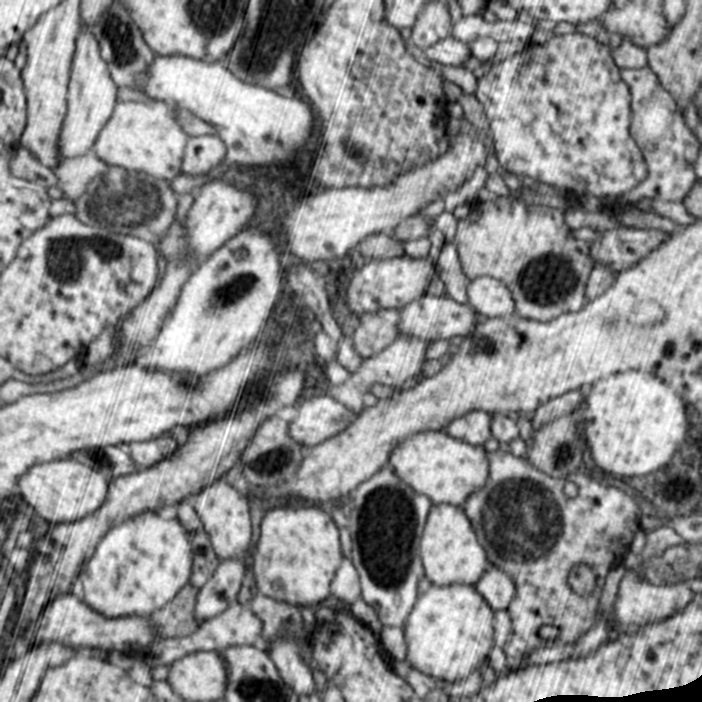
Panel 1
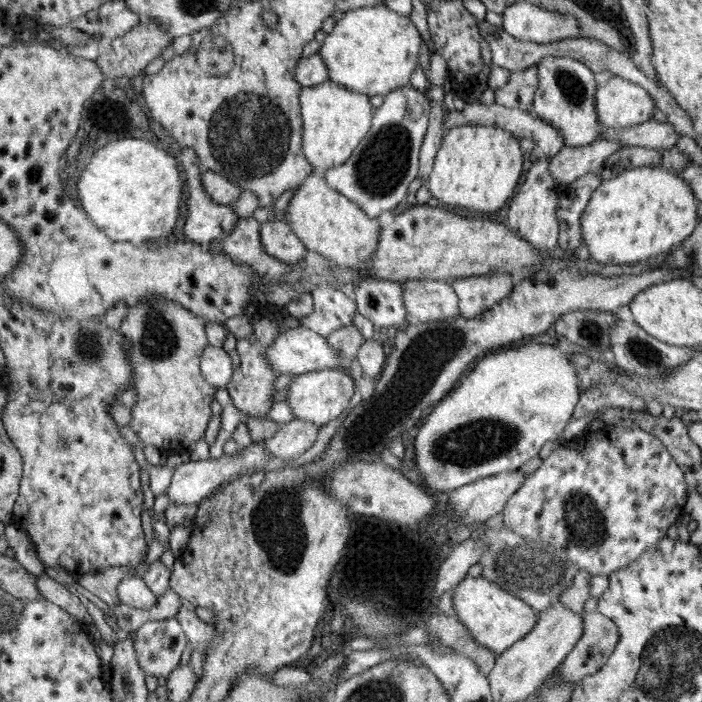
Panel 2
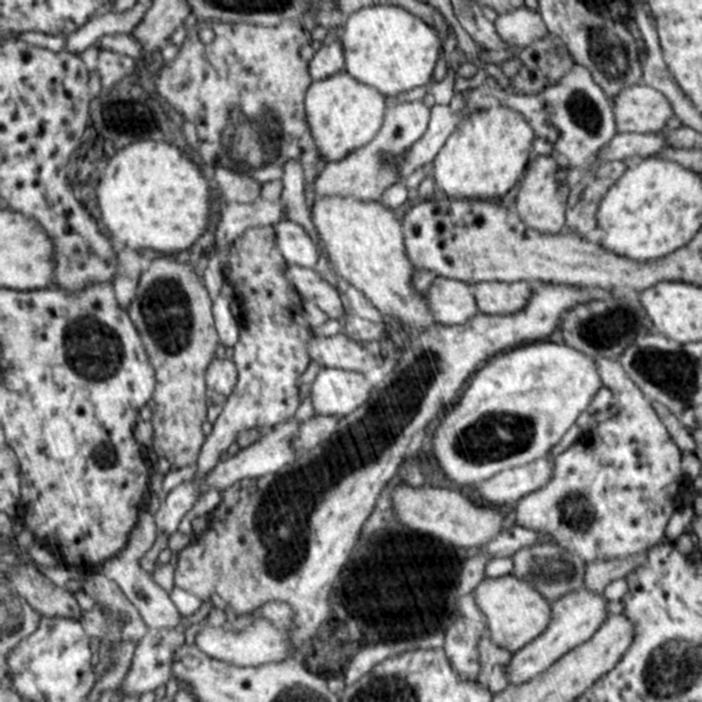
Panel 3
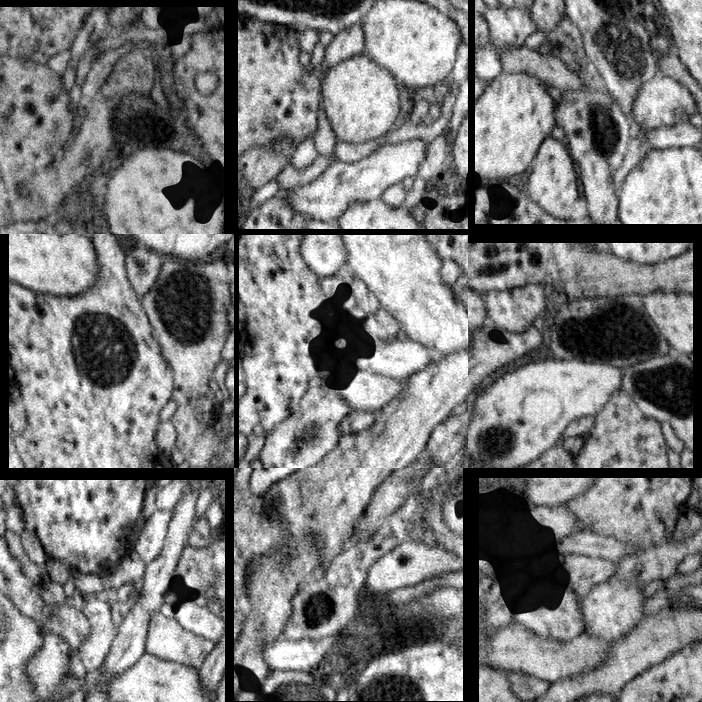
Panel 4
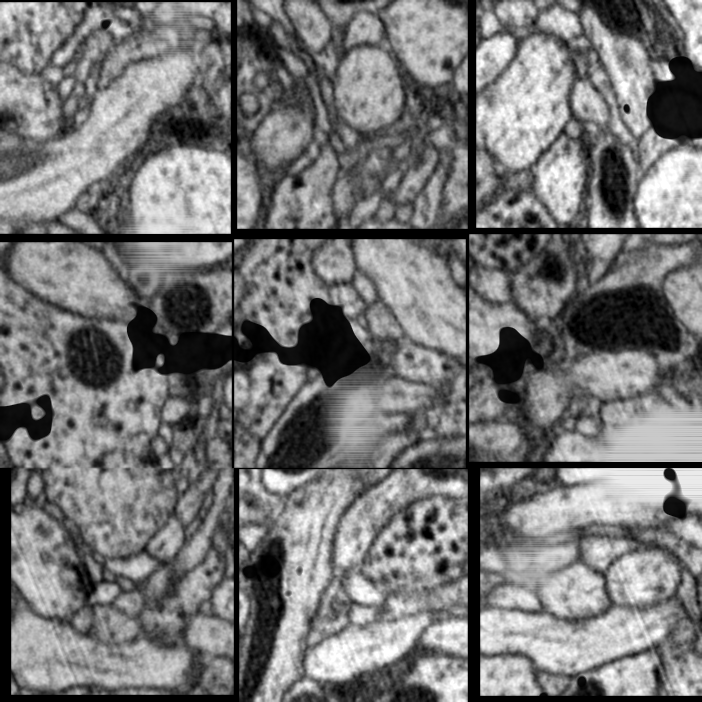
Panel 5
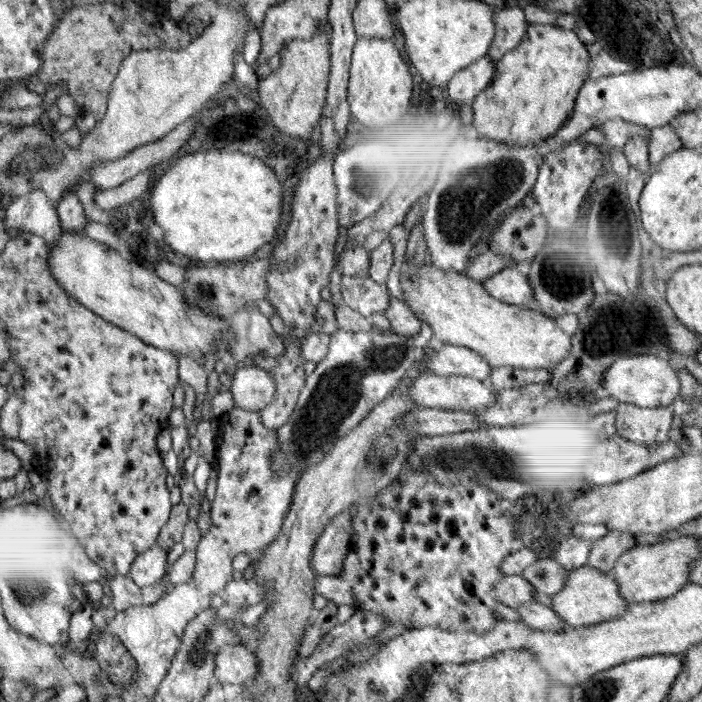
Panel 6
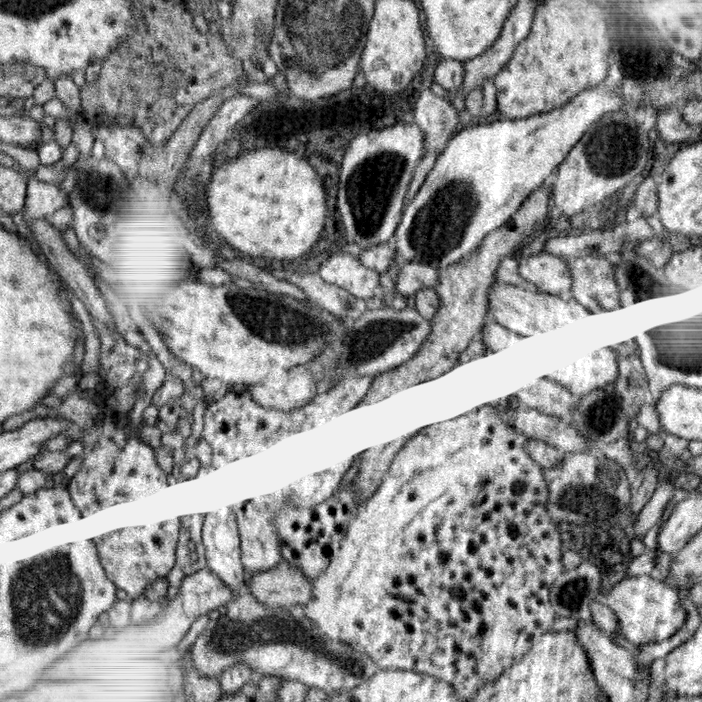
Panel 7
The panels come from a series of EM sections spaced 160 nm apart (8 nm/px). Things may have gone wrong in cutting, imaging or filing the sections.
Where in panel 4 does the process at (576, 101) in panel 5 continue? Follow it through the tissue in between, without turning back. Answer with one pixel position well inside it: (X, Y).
(553, 71)

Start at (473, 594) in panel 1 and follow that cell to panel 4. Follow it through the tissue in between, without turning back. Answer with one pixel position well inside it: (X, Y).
(419, 44)

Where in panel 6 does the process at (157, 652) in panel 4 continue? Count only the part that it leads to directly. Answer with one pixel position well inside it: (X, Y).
(236, 664)

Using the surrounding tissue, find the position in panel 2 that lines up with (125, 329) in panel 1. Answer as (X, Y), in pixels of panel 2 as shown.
(556, 448)

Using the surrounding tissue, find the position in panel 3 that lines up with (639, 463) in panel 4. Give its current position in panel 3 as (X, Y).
(648, 454)

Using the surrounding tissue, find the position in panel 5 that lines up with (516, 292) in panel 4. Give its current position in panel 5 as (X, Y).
(525, 277)

